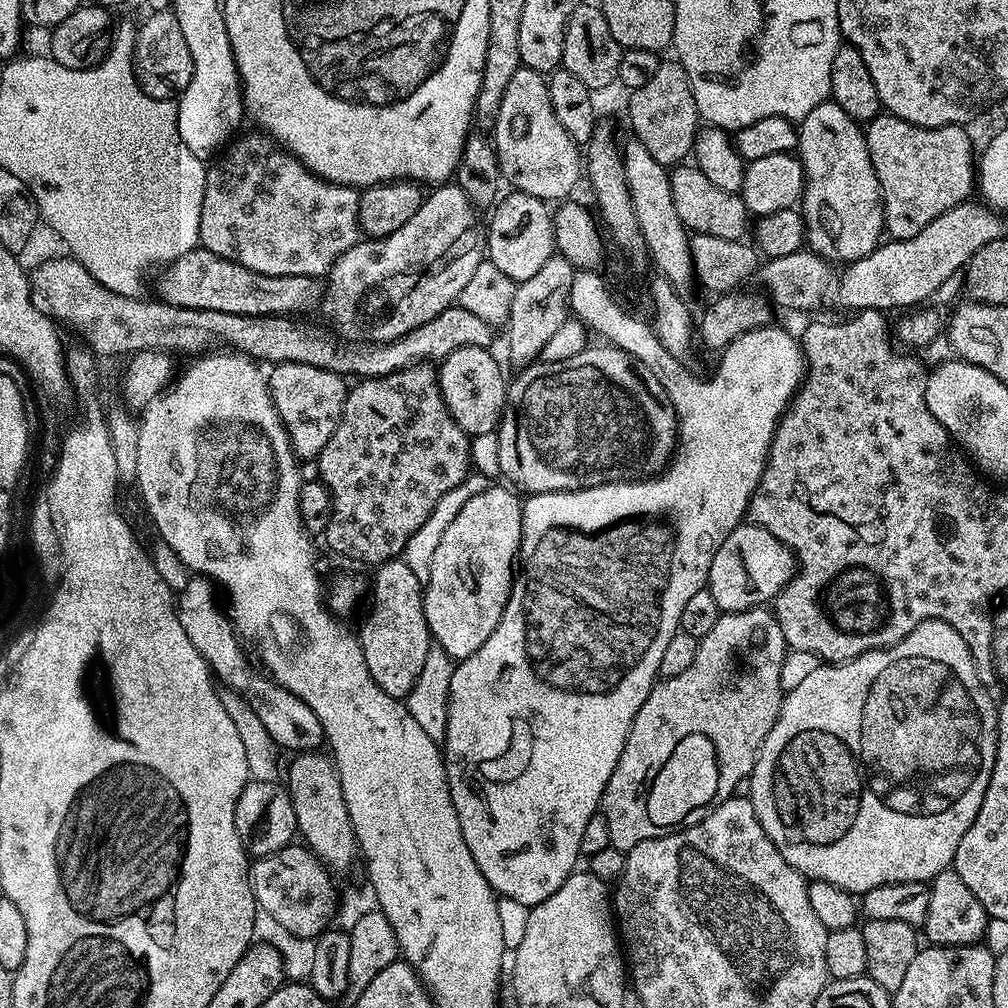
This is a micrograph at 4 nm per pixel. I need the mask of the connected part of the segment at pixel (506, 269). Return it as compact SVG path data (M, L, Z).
M525 192L509 193L491 209L492 221L486 224L486 256L506 278L519 282L538 274L538 269L557 251L555 226L553 213L545 201Z

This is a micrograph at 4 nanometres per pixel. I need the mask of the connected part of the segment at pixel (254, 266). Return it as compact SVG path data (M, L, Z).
M255 131L249 136L237 135L208 168L202 198L200 244L258 274L327 277L336 259L362 239L358 222L360 192L349 184L333 184L315 176L297 156L277 144L271 136Z

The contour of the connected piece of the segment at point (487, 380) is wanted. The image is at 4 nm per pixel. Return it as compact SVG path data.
M462 346L438 364L440 389L446 402L446 410L470 438L491 437L499 429L504 413L504 400L508 397L506 376L504 380L499 362L490 353L488 348L482 346Z

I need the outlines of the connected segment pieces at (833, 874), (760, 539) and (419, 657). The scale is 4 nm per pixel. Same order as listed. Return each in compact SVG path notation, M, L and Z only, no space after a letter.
M941 620L922 622L902 642L889 648L875 648L858 658L842 664L821 663L814 674L810 674L794 690L786 693L780 704L780 713L760 747L756 764L752 768L751 801L754 814L766 830L770 842L809 881L834 882L842 890L853 894L863 894L874 890L874 886L886 886L898 882L931 882L940 872L953 867L958 850L958 842L970 830L970 822L978 818L986 786L996 757L996 714L997 701L992 701L974 658L962 642L962 634Z
M742 522L728 535L726 542L718 546L718 554L714 554L714 562L710 562L706 586L710 594L714 594L714 602L718 602L721 613L744 612L747 608L775 601L797 571L796 558L790 548L778 542L765 528Z
M403 558L387 560L375 569L376 577L370 580L368 613L360 624L358 639L360 648L370 670L370 678L386 690L386 694L397 698L407 698L422 666L426 654L434 647L432 633L428 630L424 613L424 590L422 581L406 566Z

